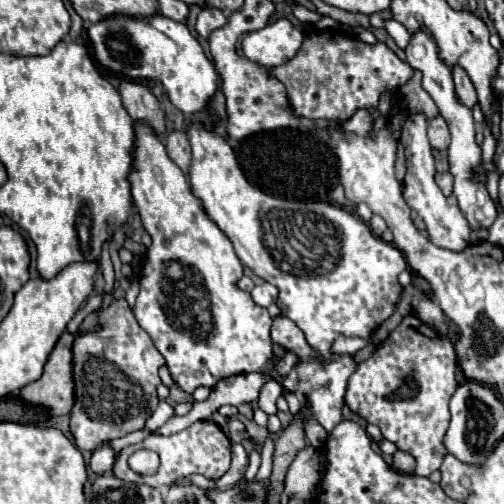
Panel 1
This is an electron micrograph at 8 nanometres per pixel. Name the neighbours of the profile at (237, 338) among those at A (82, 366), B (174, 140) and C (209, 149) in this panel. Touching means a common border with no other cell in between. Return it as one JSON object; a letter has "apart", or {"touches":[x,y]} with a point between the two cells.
{"A":{"touches":[148,335]},"B":{"touches":[172,160]},"C":{"touches":[215,223]}}

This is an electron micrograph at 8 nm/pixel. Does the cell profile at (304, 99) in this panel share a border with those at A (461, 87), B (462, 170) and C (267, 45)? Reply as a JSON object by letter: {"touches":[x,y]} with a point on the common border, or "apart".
{"A":"apart","B":{"touches":[409,65]},"C":{"touches":[292,56]}}

